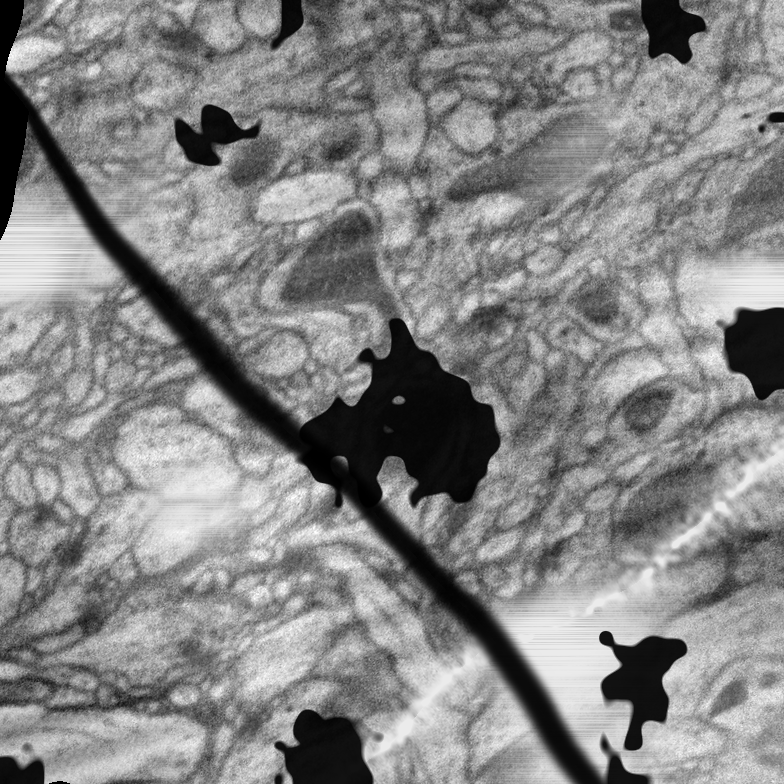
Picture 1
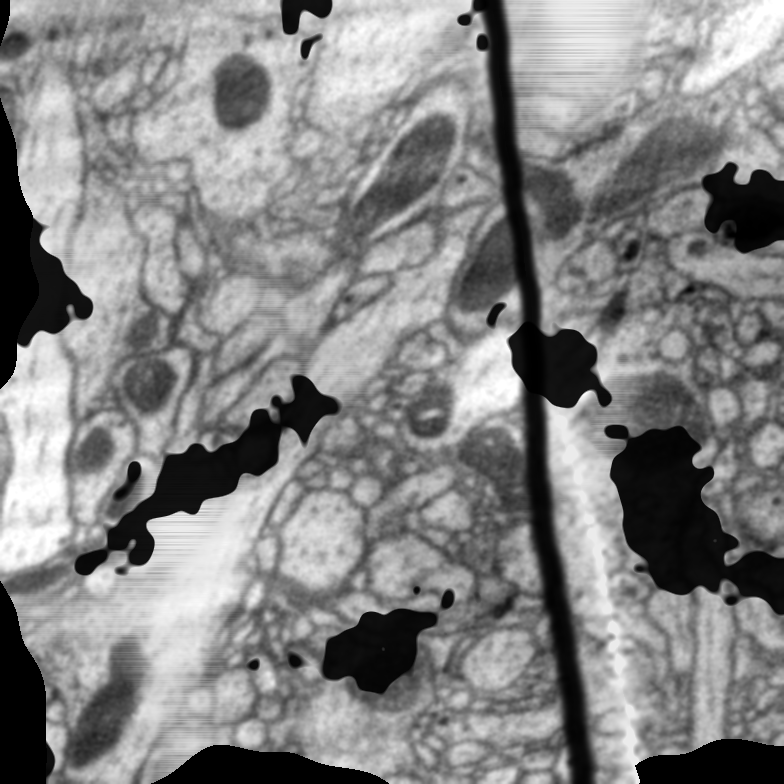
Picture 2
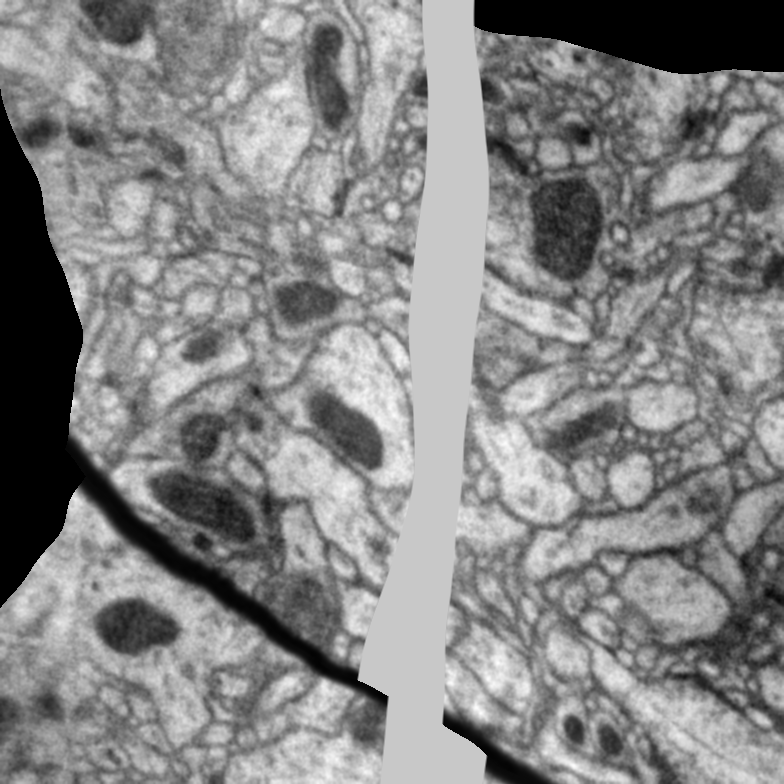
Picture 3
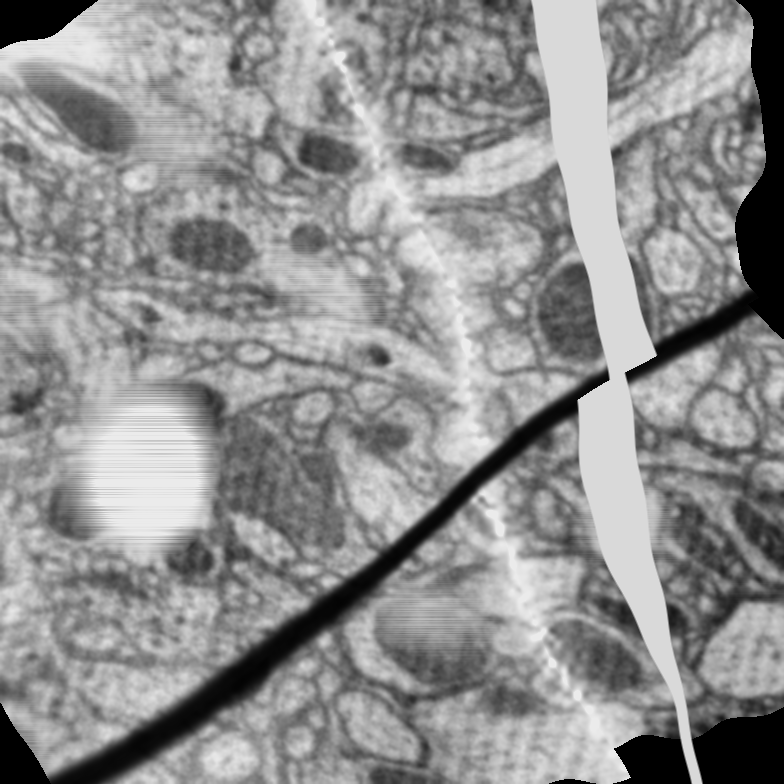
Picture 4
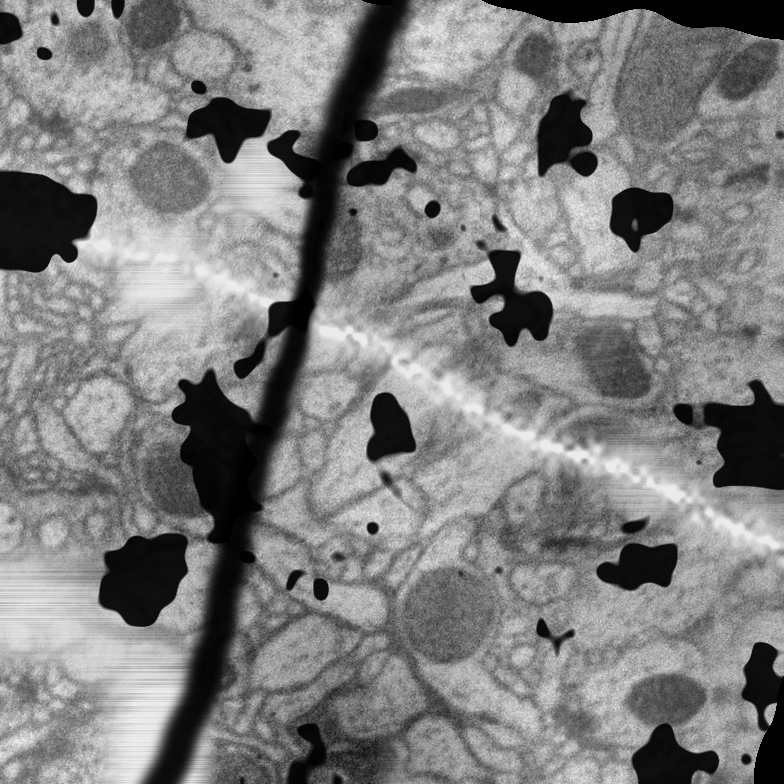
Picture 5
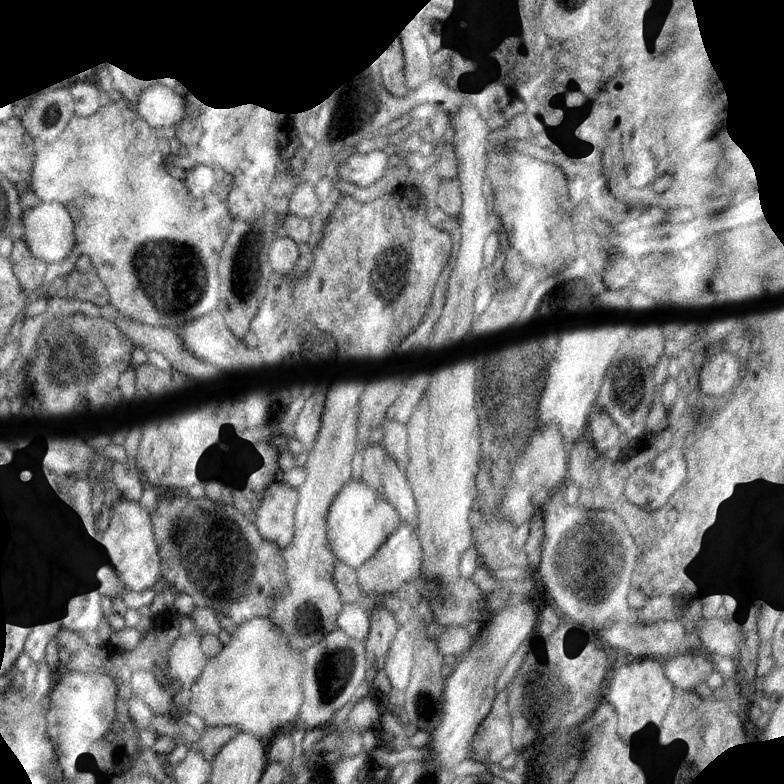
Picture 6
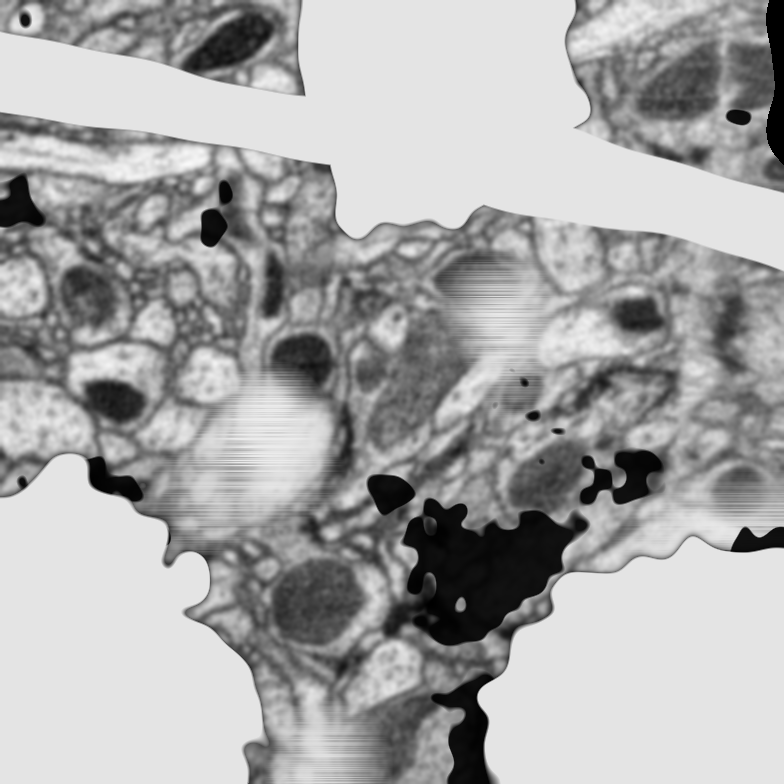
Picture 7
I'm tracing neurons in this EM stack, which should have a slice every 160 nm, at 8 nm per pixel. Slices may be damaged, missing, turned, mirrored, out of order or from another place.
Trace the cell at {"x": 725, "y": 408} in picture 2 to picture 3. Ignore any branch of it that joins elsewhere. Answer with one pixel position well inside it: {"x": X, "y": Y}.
{"x": 553, "y": 154}

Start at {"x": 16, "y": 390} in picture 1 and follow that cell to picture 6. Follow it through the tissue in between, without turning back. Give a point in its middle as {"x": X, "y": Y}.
{"x": 84, "y": 612}

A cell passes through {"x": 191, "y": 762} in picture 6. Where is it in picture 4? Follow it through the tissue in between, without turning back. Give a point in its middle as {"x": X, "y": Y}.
{"x": 781, "y": 379}

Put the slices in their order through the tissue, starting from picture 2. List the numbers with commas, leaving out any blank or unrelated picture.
2, 3, 5, 6, 4, 7, 1

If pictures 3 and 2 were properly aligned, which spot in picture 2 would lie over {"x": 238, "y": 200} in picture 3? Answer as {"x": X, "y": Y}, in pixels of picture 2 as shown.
{"x": 660, "y": 131}

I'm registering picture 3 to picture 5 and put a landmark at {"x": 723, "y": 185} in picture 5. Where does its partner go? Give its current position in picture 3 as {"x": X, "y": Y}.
{"x": 116, "y": 138}

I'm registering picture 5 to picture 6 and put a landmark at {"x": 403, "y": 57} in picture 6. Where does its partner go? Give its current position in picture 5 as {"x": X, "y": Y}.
{"x": 547, "y": 66}

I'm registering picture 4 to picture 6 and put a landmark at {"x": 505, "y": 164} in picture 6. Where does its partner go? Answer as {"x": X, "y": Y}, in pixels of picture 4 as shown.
{"x": 65, "y": 270}

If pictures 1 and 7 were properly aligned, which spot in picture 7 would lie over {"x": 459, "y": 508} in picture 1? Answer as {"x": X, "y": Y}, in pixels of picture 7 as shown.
{"x": 348, "y": 470}

